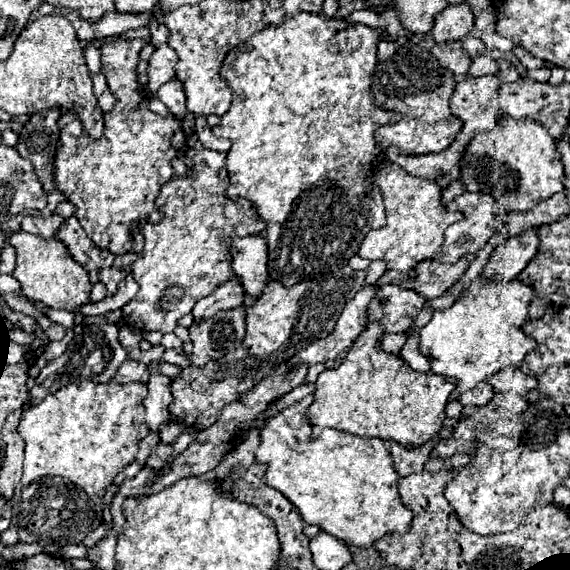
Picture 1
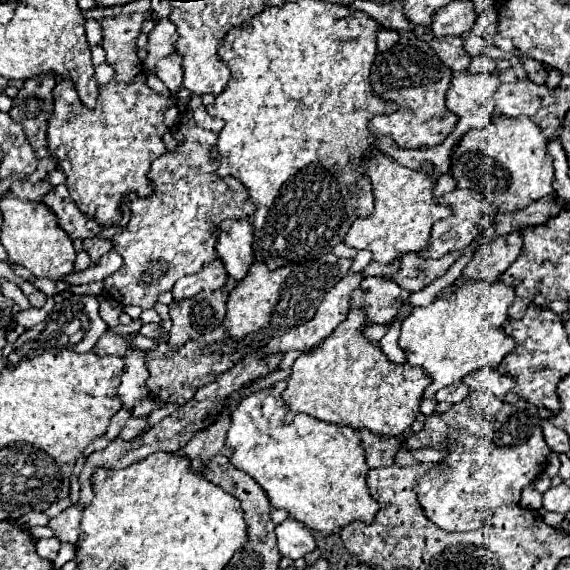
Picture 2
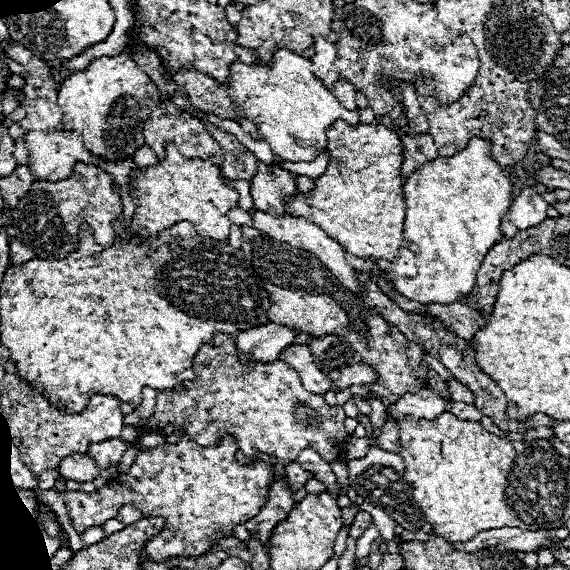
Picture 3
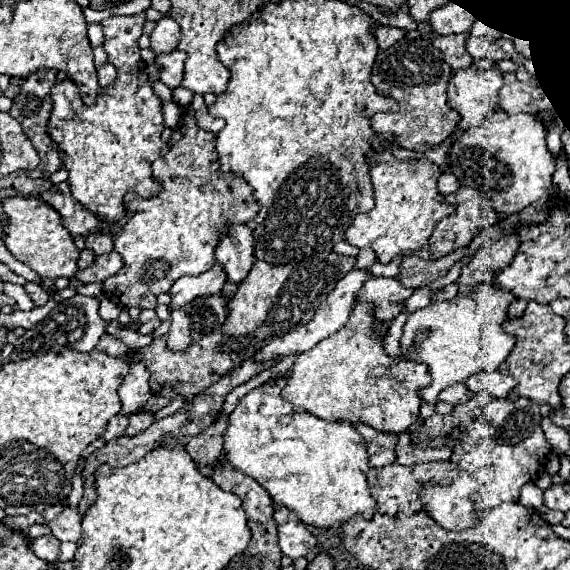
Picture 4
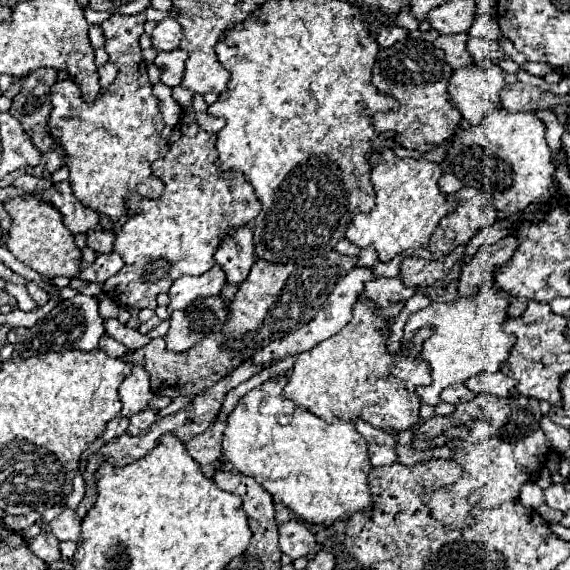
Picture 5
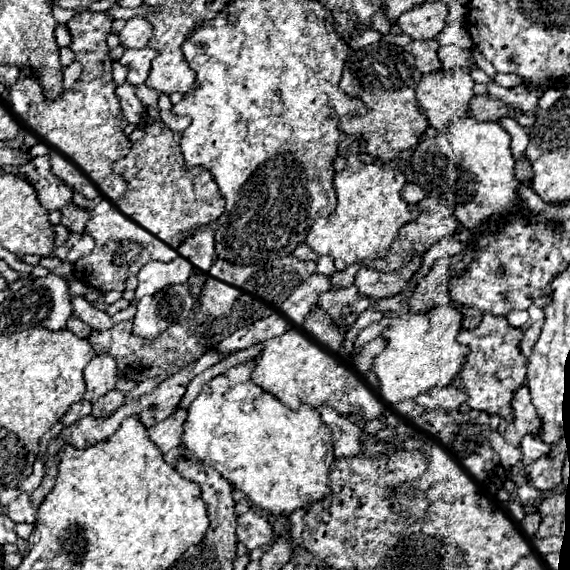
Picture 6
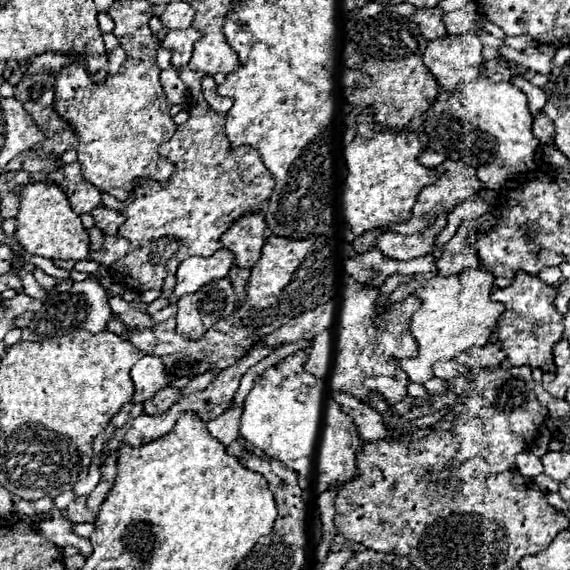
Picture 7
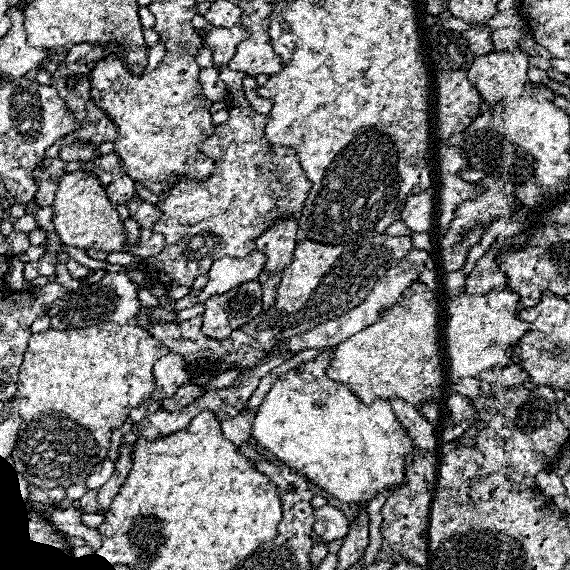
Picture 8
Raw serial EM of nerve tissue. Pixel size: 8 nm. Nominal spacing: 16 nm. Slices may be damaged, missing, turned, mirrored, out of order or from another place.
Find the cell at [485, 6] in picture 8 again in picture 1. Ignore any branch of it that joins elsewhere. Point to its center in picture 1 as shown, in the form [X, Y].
[456, 24]

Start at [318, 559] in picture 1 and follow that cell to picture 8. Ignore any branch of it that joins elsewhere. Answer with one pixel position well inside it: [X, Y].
[330, 523]

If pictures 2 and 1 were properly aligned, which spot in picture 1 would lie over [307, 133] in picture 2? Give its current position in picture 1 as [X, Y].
[314, 147]

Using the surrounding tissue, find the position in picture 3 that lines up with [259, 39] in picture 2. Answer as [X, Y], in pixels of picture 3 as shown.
[55, 375]

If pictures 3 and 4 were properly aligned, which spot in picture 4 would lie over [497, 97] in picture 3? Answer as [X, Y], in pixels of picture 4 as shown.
[410, 539]

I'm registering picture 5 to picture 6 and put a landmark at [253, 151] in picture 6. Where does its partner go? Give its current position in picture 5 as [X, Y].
[288, 151]

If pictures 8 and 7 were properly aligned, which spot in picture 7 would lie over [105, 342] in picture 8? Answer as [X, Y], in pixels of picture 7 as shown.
[79, 350]

